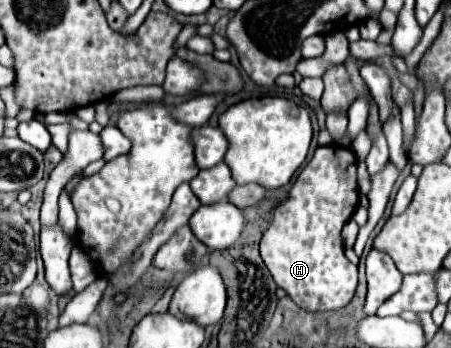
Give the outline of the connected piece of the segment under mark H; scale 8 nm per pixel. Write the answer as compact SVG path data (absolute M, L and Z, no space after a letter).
M335 144L319 146L313 154L313 160L297 176L285 202L277 204L277 208L273 210L271 224L263 232L261 258L263 258L265 266L269 268L277 286L283 288L291 296L291 300L295 304L299 304L303 310L309 310L309 312L339 310L339 308L347 306L355 294L357 266L345 258L343 244L341 244L341 228L351 218L351 214L355 212L355 208L359 204L355 164L357 164L357 156L351 148L335 146Z

